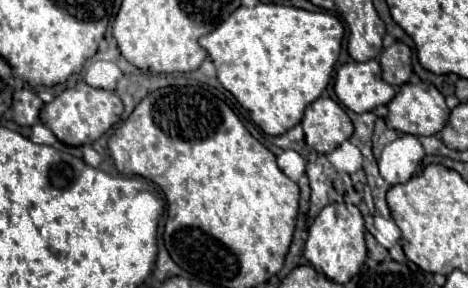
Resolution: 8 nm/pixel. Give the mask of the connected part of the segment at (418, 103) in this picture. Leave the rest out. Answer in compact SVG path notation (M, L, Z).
M426 82L418 84L404 84L400 92L388 102L388 116L386 116L386 126L390 130L402 132L402 134L414 134L414 136L432 136L438 134L446 122L448 122L450 110L444 102L444 96Z

